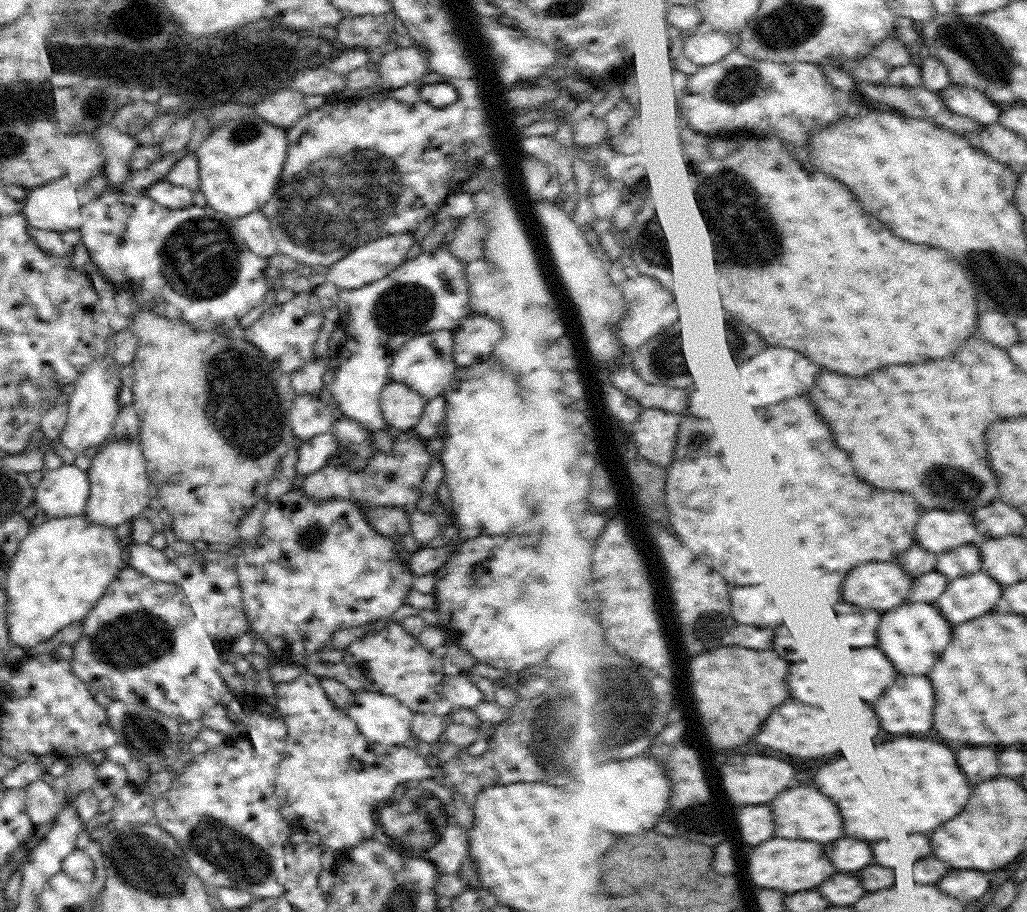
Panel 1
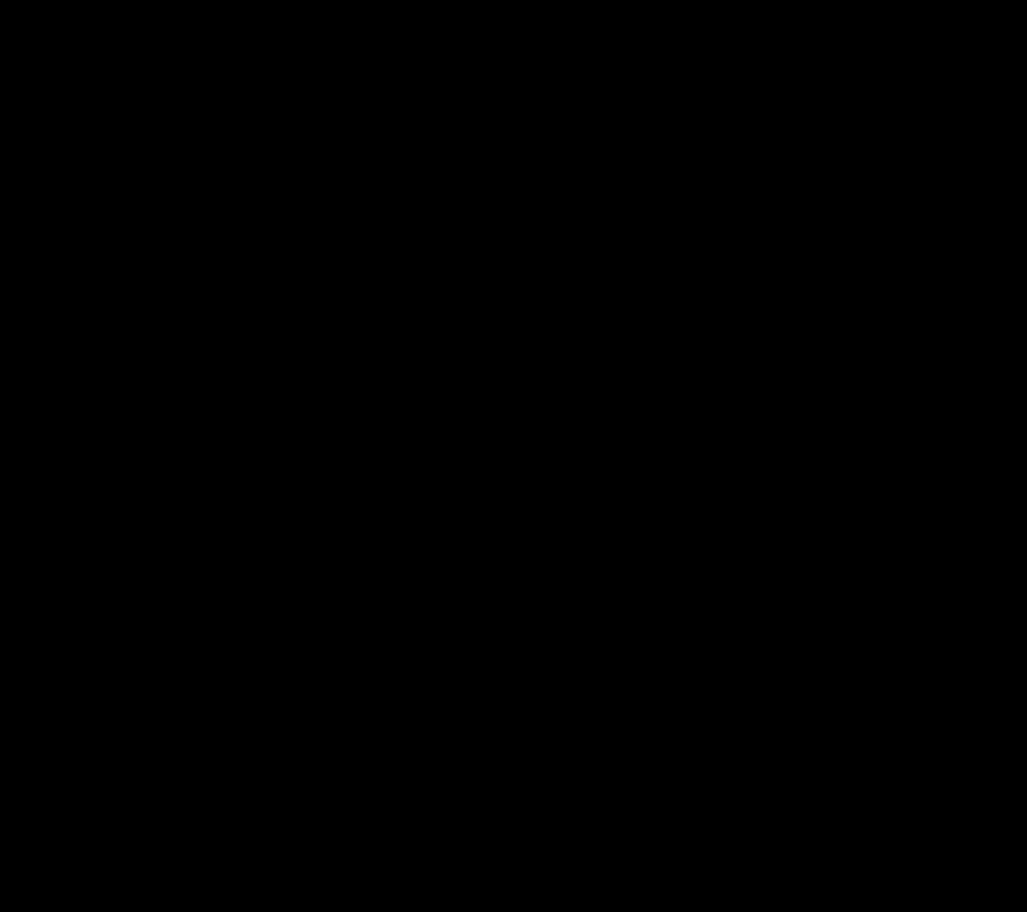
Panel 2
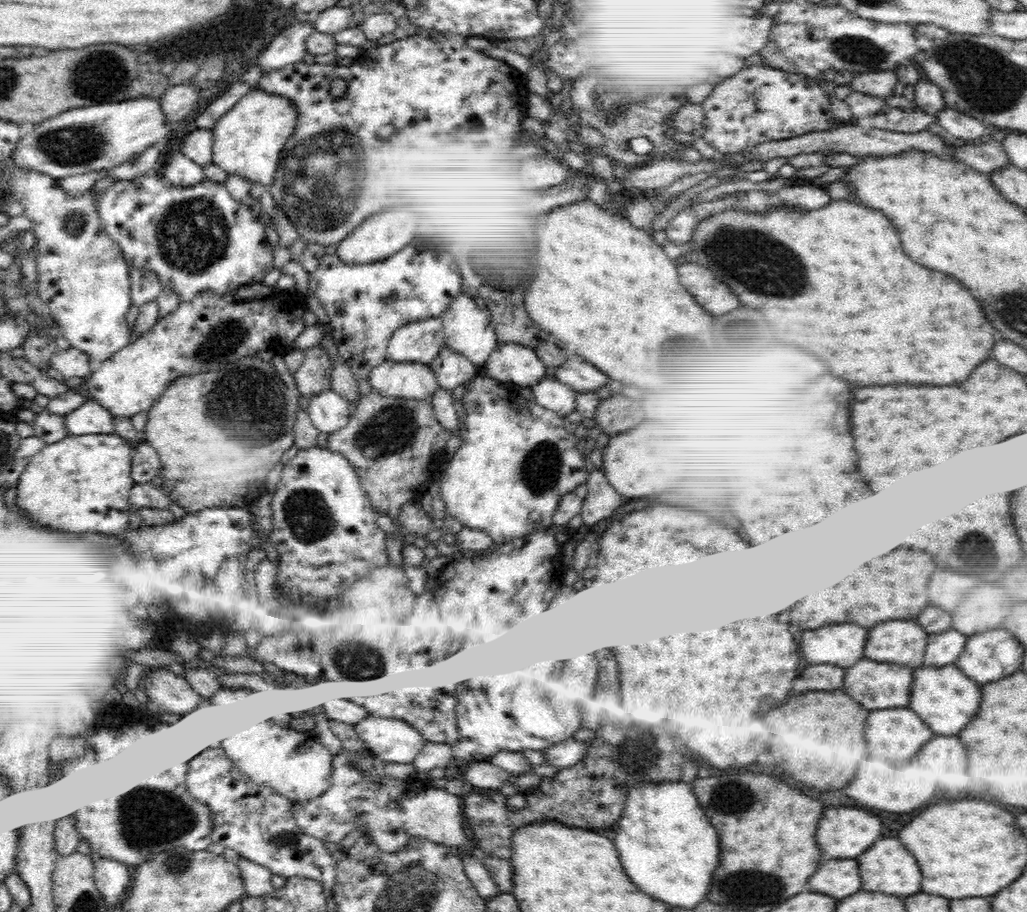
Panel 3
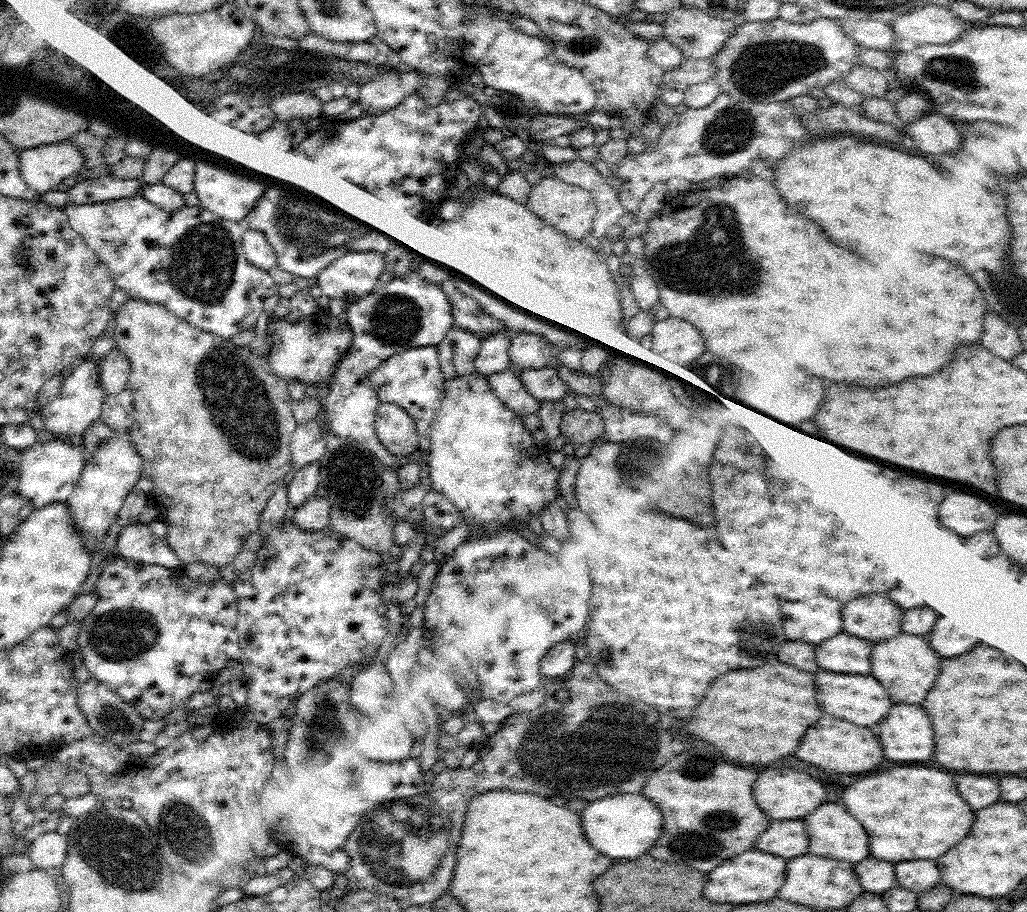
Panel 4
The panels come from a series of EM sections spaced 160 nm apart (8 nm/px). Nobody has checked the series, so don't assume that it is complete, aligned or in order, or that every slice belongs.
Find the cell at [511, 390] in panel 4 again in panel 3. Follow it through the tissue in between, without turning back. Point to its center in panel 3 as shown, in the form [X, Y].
[548, 392]

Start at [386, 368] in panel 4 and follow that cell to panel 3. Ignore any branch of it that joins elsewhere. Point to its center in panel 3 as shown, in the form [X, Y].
[423, 341]

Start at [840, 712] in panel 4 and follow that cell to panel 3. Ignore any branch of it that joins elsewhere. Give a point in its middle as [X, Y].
[899, 734]

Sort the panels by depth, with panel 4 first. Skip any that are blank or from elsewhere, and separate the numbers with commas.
4, 1, 3

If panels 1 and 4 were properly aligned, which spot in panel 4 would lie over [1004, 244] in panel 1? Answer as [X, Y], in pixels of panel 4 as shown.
[1016, 261]

